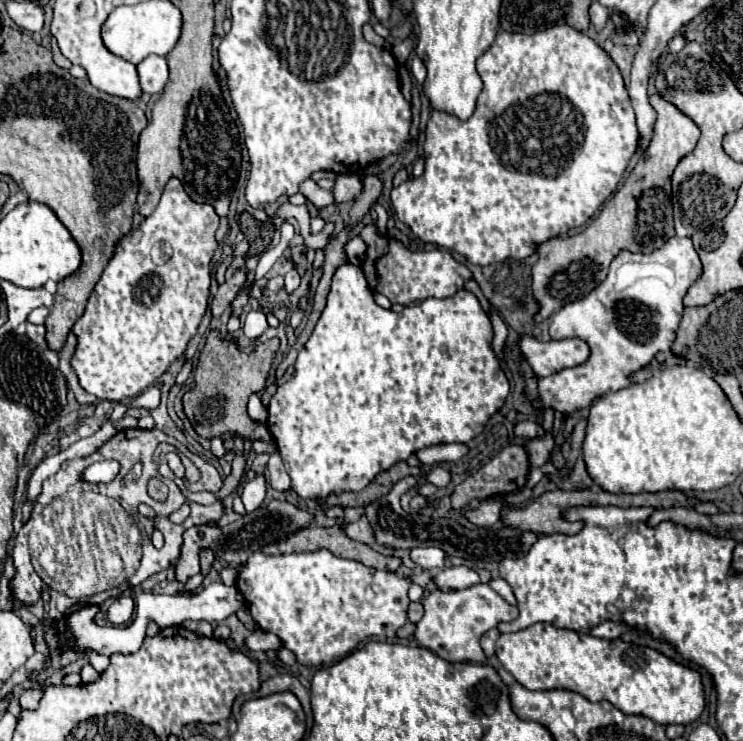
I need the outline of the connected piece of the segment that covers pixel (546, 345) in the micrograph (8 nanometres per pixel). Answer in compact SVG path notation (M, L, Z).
M522 336L518 340L518 346L538 378L552 376L564 368L580 366L590 356L588 344L578 338L540 342L530 336Z

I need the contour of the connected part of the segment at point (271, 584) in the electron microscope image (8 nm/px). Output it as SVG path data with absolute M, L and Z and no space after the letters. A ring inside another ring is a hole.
M326 548L278 556L254 552L236 580L256 624L264 632L276 634L282 646L308 668L328 666L344 658L370 636L394 638L408 620L410 584L404 572L376 570L358 560L334 556Z

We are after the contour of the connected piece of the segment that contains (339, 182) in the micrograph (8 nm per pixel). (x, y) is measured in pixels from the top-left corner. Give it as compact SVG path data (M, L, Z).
M338 174L336 176L336 184L332 188L332 194L334 194L336 204L350 202L360 192L362 192L362 182L360 182L360 176L358 174Z

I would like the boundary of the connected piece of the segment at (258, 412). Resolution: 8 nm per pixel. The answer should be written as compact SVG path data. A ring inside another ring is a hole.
M258 394L250 396L250 402L248 402L248 414L250 414L250 418L256 420L256 422L266 422L268 410L264 408L264 404L262 404L262 400L260 400Z

